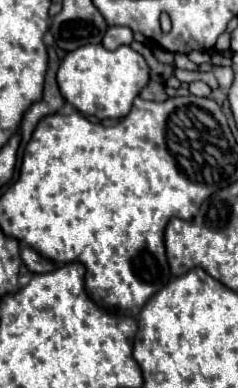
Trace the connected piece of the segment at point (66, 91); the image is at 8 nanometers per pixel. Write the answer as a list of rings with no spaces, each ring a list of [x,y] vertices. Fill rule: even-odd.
[[[84,45],[66,53],[58,67],[58,87],[62,97],[82,115],[96,119],[126,117],[134,97],[146,83],[148,65],[130,45],[122,45],[116,51],[108,51],[102,45]]]

